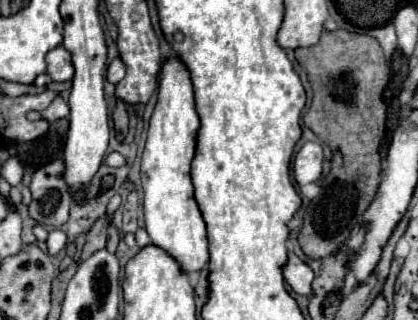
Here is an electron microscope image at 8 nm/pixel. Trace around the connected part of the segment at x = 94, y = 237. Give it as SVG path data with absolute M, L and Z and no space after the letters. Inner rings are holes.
M103 215L95 221L95 225L91 227L91 231L87 233L87 243L83 247L83 255L81 255L81 261L89 255L93 255L95 251L103 249L105 247L105 239L107 239L107 227L111 225L111 215Z

